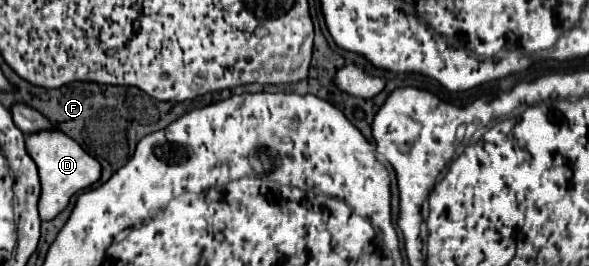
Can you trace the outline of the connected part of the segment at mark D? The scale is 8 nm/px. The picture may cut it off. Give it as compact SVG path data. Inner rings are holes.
M38 132L26 136L26 148L30 158L36 162L38 172L40 172L40 182L42 182L42 194L40 194L40 218L42 220L52 220L58 216L68 204L74 194L78 194L84 188L90 188L100 180L100 162L94 156L88 156L76 144L72 138L64 136L62 132Z

